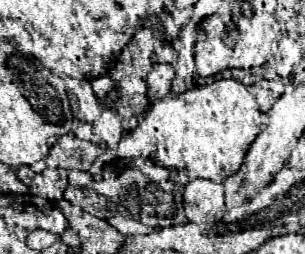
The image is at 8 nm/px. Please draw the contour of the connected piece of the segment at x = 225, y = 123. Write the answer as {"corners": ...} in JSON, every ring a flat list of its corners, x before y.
{"corners":[[218,79,218,81,214,81,214,83,196,85,196,87,188,89,188,91,182,91,180,95,170,95,170,97,166,97,166,99,160,99,150,104,144,115,140,117,140,123,138,123,138,127,136,127,136,129,132,129,132,131,128,131,128,133,124,135,124,139,118,143,118,147,116,147,114,151,106,150,103,154,101,154,94,161,88,172,94,178,98,178,101,175,104,164,111,161,112,159,138,159,138,157,156,157,156,159,158,159,158,161,160,161,164,167,168,167,168,169,182,169,182,171,186,171,186,175,188,175,190,179,208,179,208,181,212,181,212,183,222,183,222,181,224,181,228,175,236,173,236,171,242,167,242,163,244,163,244,157,246,157,246,153,248,153,248,149,250,149,250,145,252,145,254,137,256,137,256,135,258,135,258,131,260,131,260,125,262,125,262,113,260,113,260,109,258,109,258,103,256,103,254,95,250,93,250,89,248,89,246,85,242,85,242,83,234,81,234,79]]}

